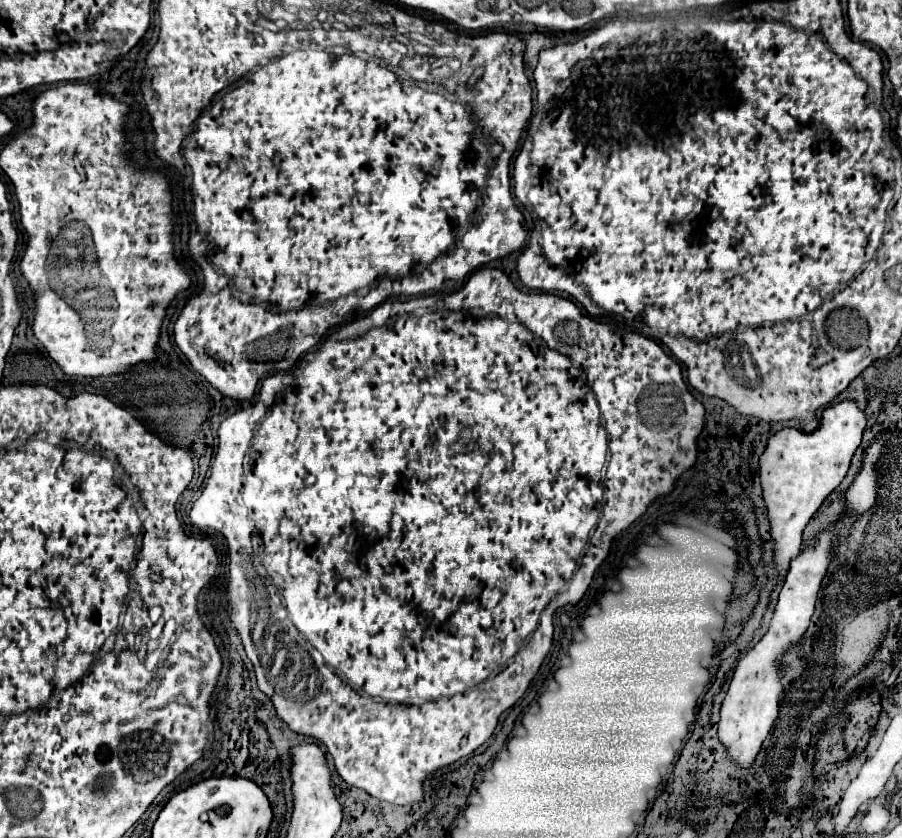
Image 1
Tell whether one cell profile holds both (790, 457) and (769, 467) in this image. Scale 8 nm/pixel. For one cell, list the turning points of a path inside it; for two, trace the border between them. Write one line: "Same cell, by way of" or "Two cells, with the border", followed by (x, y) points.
Same cell, by way of (778, 464)

